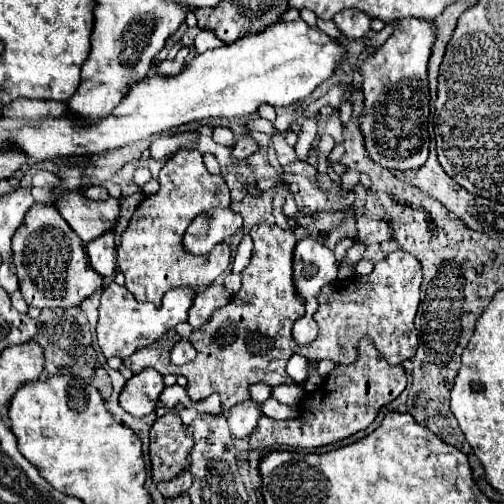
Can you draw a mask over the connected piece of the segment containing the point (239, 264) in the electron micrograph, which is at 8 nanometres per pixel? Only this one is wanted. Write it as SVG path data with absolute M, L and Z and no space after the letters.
M245 234L243 240L237 246L237 254L235 254L235 260L233 260L233 272L235 274L239 274L247 266L251 250L253 250L253 240L249 234Z

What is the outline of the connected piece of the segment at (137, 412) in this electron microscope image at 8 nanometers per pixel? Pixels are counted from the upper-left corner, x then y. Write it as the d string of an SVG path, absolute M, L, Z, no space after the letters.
M143 370L127 380L119 394L119 406L133 416L147 416L155 410L157 398L165 388L157 370Z

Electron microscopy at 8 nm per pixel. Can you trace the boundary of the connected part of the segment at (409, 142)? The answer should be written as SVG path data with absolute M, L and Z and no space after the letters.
M419 18L399 20L397 30L377 52L361 64L365 112L361 130L365 148L375 162L389 170L413 170L425 164L429 154L429 88L427 60L435 40L433 22Z

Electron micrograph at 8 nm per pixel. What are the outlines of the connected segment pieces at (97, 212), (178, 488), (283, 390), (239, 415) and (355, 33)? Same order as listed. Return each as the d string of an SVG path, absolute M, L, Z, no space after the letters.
M67 192L57 200L57 208L61 216L67 220L67 224L75 230L75 234L87 244L95 238L99 238L103 232L115 232L117 220L121 216L121 198L107 198L105 202L95 202L83 196L83 192Z
M185 470L181 476L177 476L175 480L171 480L169 484L159 484L157 490L163 494L165 500L169 500L169 498L177 498L183 492L187 492L189 486L191 486L191 474L189 474L189 470Z
M301 384L278 385L272 388L271 397L278 402L289 406L298 406L304 396L304 388Z
M245 400L243 404L237 404L229 410L229 430L235 438L247 438L255 426L259 416L263 416L261 406L255 400Z
M343 10L339 12L333 22L337 24L337 28L347 36L347 38L359 38L365 36L371 30L371 16L367 16L365 12L359 10Z

